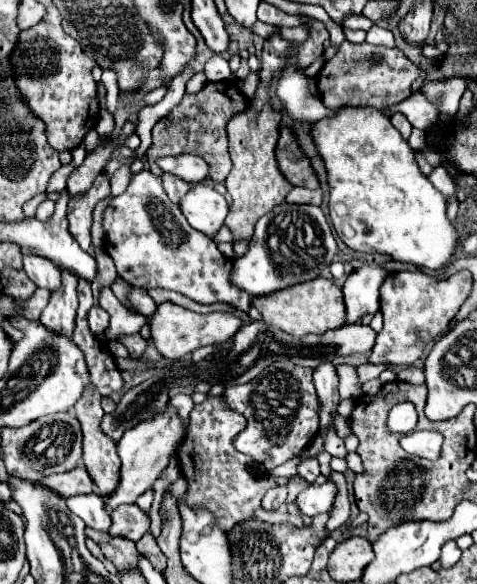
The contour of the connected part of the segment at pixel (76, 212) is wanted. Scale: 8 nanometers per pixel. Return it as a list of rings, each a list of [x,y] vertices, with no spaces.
[[[101,173],[101,175],[97,175],[93,187],[87,193],[69,199],[69,209],[67,209],[69,231],[71,231],[73,239],[79,243],[79,247],[83,247],[85,251],[91,245],[91,213],[93,213],[93,207],[101,199],[105,199],[107,195],[109,195],[109,177]]]

